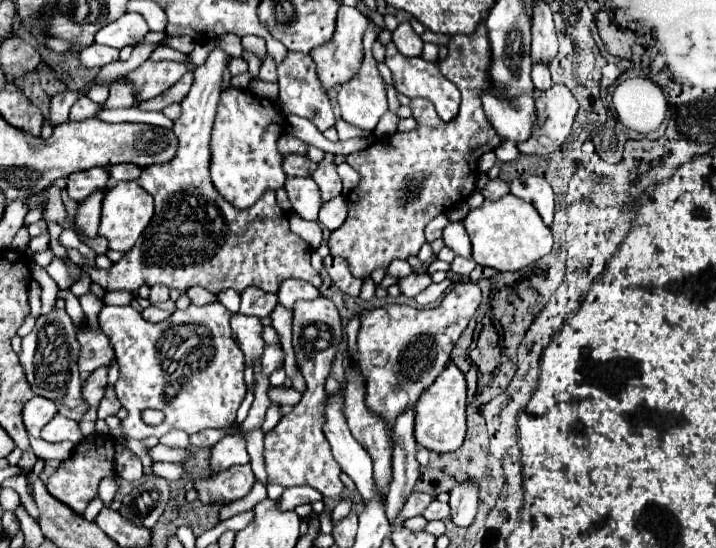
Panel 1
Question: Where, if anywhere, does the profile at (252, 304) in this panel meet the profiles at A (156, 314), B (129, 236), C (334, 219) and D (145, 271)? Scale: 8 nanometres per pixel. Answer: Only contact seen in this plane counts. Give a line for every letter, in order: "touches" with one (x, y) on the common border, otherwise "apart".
A: apart
B: apart
C: apart
D: touches (259, 288)

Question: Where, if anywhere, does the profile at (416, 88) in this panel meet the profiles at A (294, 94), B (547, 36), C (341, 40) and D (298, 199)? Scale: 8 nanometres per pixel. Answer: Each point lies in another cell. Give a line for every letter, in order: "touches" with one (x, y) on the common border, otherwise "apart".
A: apart
B: apart
C: apart
D: apart

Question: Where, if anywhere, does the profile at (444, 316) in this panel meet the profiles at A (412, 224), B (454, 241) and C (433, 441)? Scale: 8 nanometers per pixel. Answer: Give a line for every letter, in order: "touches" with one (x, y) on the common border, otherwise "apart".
A: apart
B: apart
C: touches (430, 384)

